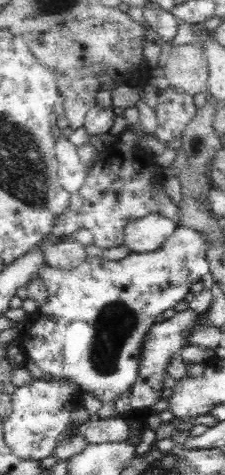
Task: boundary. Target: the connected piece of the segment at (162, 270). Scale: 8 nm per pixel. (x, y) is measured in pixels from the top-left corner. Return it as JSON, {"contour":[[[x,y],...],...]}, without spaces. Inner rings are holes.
{"contour":[[[176,226],[173,235],[167,238],[167,241],[155,251],[149,253],[130,252],[125,258],[118,261],[110,261],[101,258],[101,256],[87,256],[83,263],[71,270],[55,269],[45,263],[39,267],[39,273],[36,277],[41,278],[47,285],[48,296],[45,303],[38,307],[38,311],[34,313],[34,320],[29,329],[20,331],[20,347],[26,352],[29,358],[35,362],[35,365],[45,374],[49,374],[51,378],[75,381],[79,386],[82,394],[92,393],[95,398],[99,398],[101,402],[115,402],[116,398],[128,393],[132,390],[133,385],[137,382],[137,367],[139,367],[139,359],[144,339],[148,335],[148,329],[160,321],[161,315],[167,309],[175,307],[179,301],[183,301],[185,295],[189,292],[189,287],[199,281],[205,273],[209,273],[209,265],[207,261],[206,239],[195,233],[195,230],[188,229],[187,226]]]}

